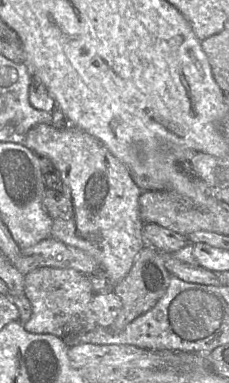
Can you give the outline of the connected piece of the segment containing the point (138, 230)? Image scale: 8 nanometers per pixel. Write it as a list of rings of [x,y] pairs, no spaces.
[[[37,124],[27,132],[25,146],[35,154],[49,157],[61,175],[60,215],[53,218],[51,237],[90,254],[109,279],[114,284],[118,283],[132,268],[139,251],[147,245],[142,235],[144,223],[139,213],[142,190],[132,179],[128,168],[100,140],[74,126],[57,129],[51,124]]]

